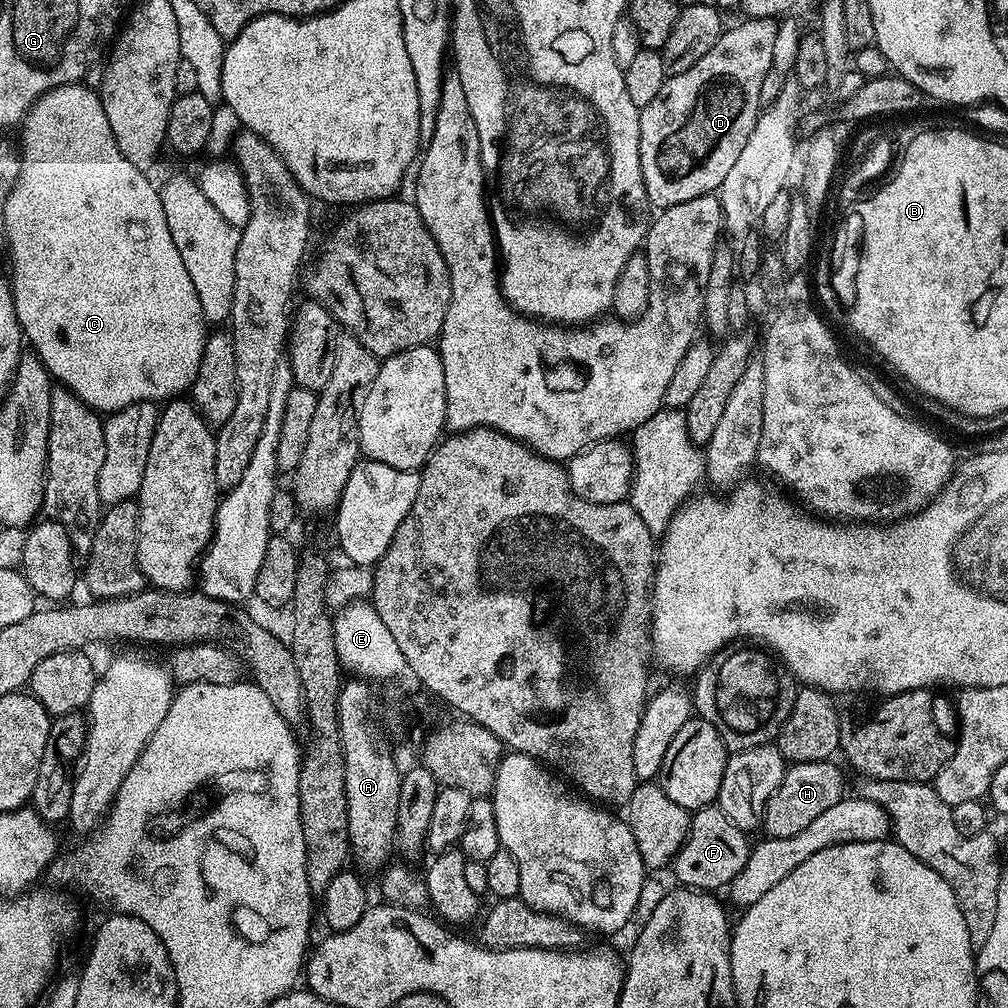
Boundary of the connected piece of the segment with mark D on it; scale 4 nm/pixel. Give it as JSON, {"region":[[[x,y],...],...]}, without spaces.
{"region":[[[744,18],[741,21],[733,28],[725,27],[718,42],[714,42],[709,52],[702,54],[702,58],[698,58],[690,70],[669,75],[662,90],[658,90],[649,104],[640,109],[642,178],[649,205],[653,209],[663,210],[678,202],[690,202],[690,198],[713,195],[722,182],[726,182],[726,174],[730,174],[738,154],[742,154],[750,138],[750,130],[754,130],[754,122],[762,111],[759,100],[761,83],[766,72],[772,68],[777,21],[772,18]]]}

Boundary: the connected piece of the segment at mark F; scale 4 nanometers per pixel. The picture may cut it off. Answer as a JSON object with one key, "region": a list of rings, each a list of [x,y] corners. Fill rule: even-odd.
{"region":[[[719,806],[695,809],[688,822],[688,836],[670,865],[670,872],[676,875],[675,883],[697,890],[727,889],[748,861],[750,843],[744,836],[745,829],[734,826]]]}

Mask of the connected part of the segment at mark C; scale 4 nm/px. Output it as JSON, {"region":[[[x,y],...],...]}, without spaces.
{"region":[[[81,82],[58,86],[42,94],[42,98],[38,98],[25,114],[19,132],[21,172],[6,198],[2,227],[8,239],[8,252],[12,255],[10,287],[14,310],[18,314],[20,330],[27,347],[28,344],[32,347],[29,349],[44,363],[44,369],[59,387],[70,389],[87,408],[93,408],[99,414],[111,414],[131,404],[167,402],[183,397],[191,389],[198,374],[198,362],[202,362],[206,335],[202,302],[198,302],[198,293],[194,290],[194,282],[190,282],[190,273],[182,262],[182,254],[178,254],[178,246],[174,246],[174,238],[170,238],[170,230],[166,226],[166,210],[162,210],[162,198],[157,185],[152,185],[144,177],[145,169],[141,165],[131,164],[126,154],[118,150],[110,122],[106,122],[106,110],[102,110],[99,91],[87,88]]]}

